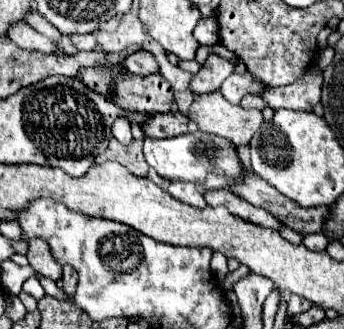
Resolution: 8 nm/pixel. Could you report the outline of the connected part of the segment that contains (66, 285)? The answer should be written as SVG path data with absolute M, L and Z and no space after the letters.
M65 265L61 279L63 279L63 291L65 291L69 297L73 297L73 295L75 295L75 289L77 289L77 271L75 271L73 267Z

